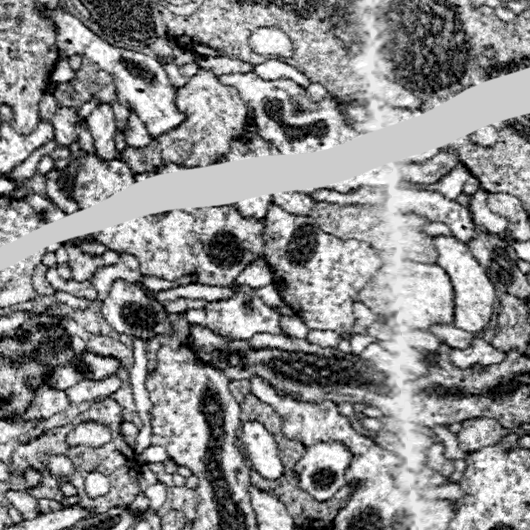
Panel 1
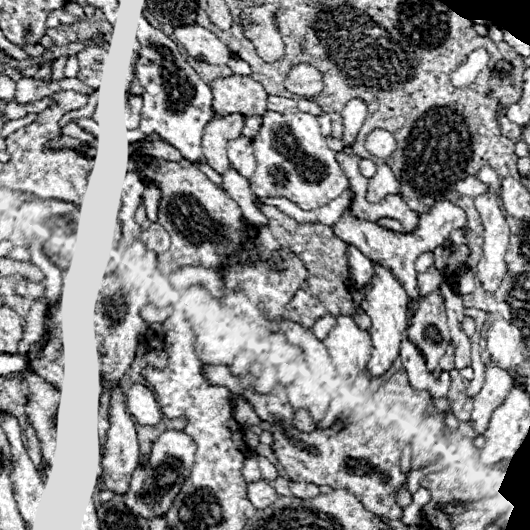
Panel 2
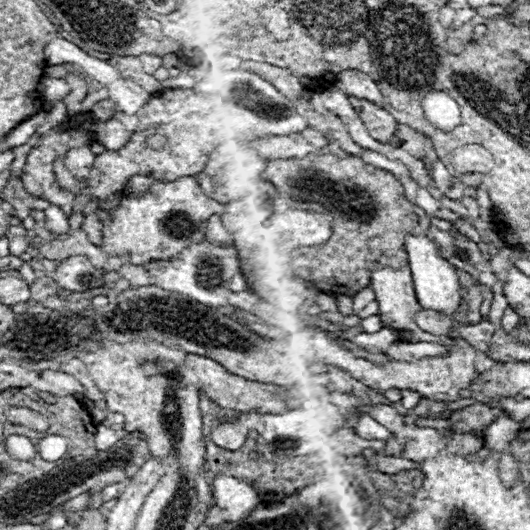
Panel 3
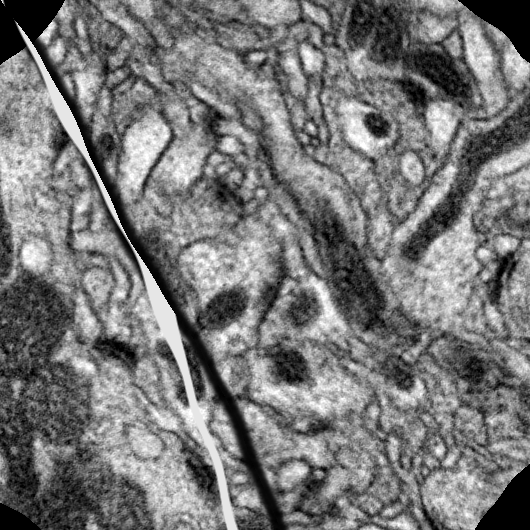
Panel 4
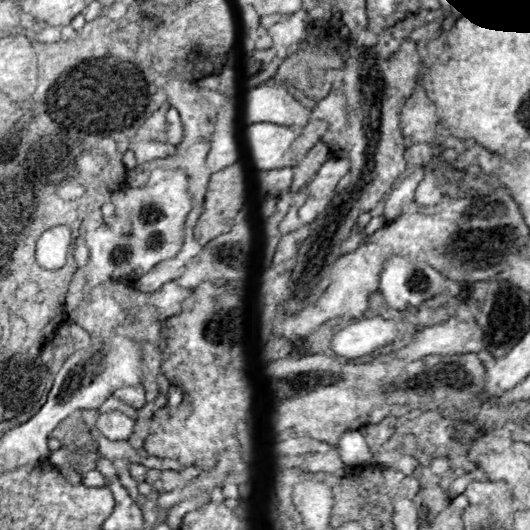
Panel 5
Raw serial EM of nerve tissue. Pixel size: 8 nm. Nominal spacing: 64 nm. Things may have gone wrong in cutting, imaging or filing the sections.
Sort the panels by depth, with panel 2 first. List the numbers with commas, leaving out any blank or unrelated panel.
2, 5, 1, 4, 3

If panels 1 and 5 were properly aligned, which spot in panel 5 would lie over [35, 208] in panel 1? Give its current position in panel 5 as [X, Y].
[193, 506]

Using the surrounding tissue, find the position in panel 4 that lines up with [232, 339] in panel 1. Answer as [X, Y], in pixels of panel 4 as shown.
[342, 292]

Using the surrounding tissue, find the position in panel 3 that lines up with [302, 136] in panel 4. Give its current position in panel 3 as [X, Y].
[321, 369]

